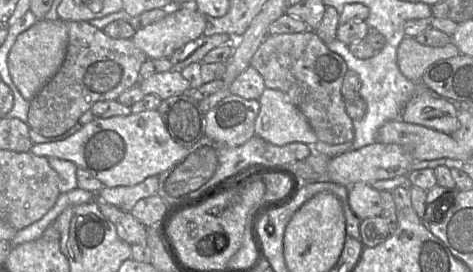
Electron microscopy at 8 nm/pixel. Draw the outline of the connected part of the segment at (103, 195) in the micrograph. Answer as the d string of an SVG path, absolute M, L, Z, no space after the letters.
M158 176L147 177L134 186L103 187L97 197L117 208L130 212L141 199L155 195L158 190Z

